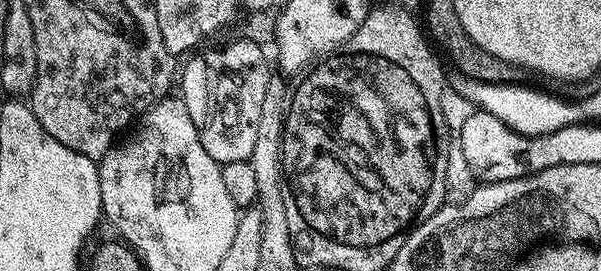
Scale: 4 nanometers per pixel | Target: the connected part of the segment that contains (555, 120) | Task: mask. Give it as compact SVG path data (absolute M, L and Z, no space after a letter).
M464 78L464 90L467 90L468 98L484 111L493 113L501 122L508 124L517 132L525 136L547 135L556 132L557 129L568 127L573 123L579 123L579 111L575 111L575 101L553 97L543 91L537 91L527 87L528 84L490 83L480 79Z

